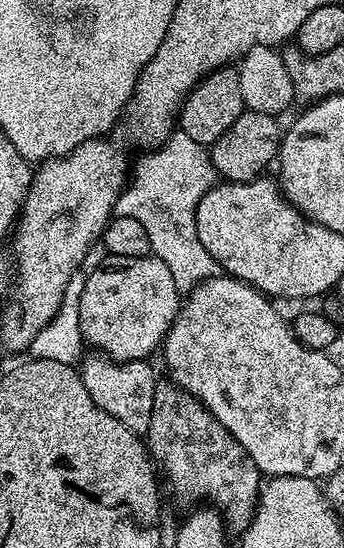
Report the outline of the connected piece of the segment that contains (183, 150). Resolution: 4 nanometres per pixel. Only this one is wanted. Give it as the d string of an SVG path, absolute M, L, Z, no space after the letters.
M176 129L160 146L148 149L139 163L134 163L129 181L115 201L114 213L129 216L145 228L151 245L150 253L160 258L173 272L173 284L180 292L189 292L207 278L216 277L213 256L205 252L205 244L197 236L195 213L197 204L207 195L217 175L208 147L197 144L193 136Z

